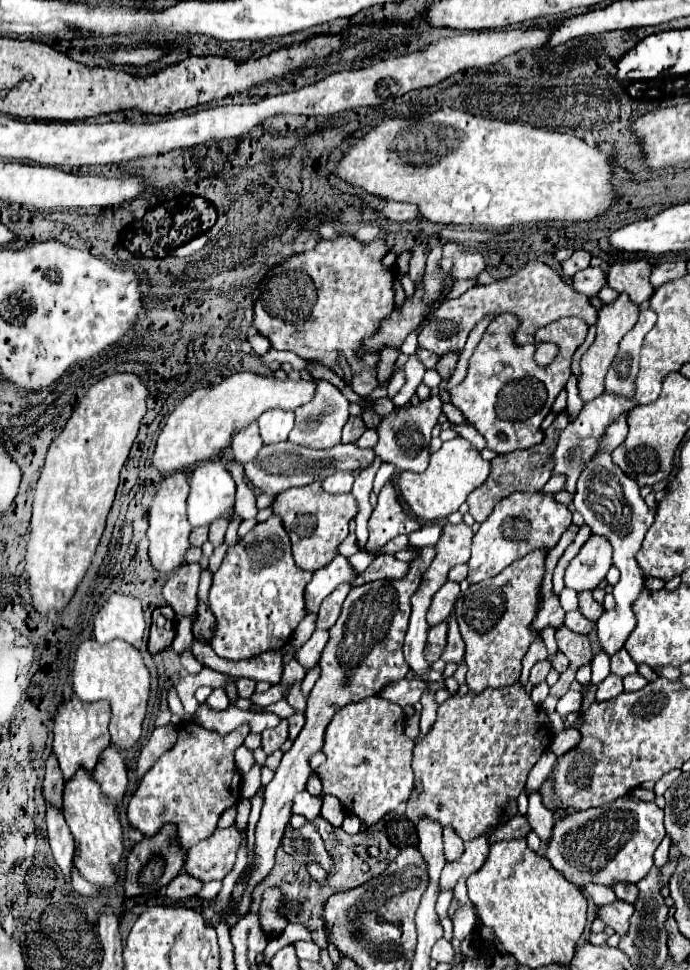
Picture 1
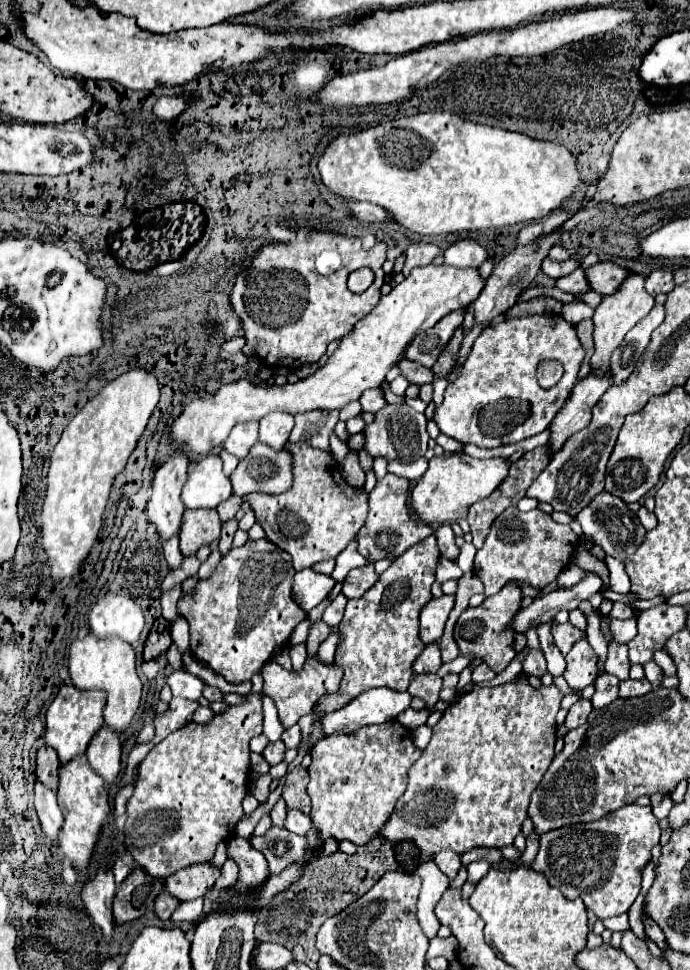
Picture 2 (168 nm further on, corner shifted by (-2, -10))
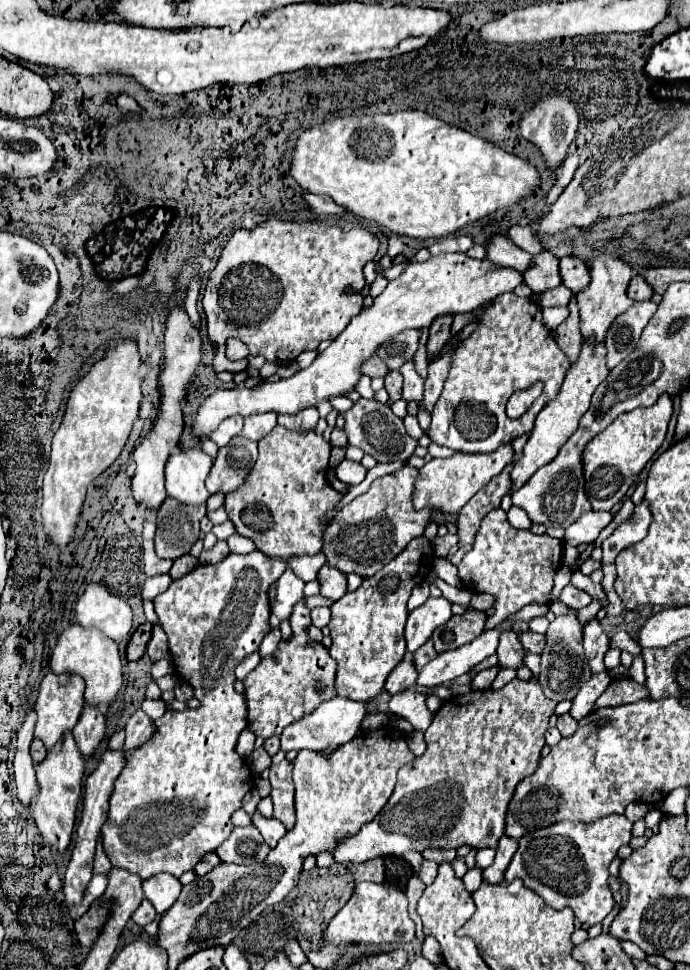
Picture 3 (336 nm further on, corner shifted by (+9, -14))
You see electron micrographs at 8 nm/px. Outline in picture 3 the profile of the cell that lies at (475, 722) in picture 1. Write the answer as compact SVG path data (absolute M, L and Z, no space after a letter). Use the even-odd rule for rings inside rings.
M513 679L499 691L469 691L445 701L425 731L427 751L399 769L397 787L387 805L371 823L363 825L357 835L343 839L337 845L333 853L335 861L363 863L379 855L405 855L413 849L423 853L425 849L459 849L461 845L475 849L497 847L499 839L505 835L505 817L513 791L519 781L533 775L539 765L541 749L545 745L543 735L555 705L557 703L543 695L537 679Z

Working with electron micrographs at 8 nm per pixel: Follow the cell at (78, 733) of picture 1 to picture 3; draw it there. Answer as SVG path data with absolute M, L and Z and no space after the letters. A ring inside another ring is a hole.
M55 673L45 675L39 687L37 703L35 703L35 713L37 713L35 737L41 739L45 747L55 747L63 739L63 735L77 725L83 713L83 707L85 707L83 693L85 693L85 681L79 675L77 677L75 675L55 675Z

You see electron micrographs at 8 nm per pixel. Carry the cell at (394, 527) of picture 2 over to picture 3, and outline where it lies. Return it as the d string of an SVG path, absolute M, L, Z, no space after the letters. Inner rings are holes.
M405 465L401 471L377 479L367 493L355 497L335 515L329 531L325 531L323 547L329 567L337 567L345 573L357 573L361 577L371 577L393 557L397 557L413 539L423 535L431 511L413 509L411 495L415 477L417 469Z

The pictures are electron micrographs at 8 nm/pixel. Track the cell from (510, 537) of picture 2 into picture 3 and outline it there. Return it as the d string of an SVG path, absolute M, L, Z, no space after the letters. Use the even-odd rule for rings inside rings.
M495 509L485 515L477 531L473 549L457 565L463 585L471 593L491 593L495 597L495 613L487 619L485 629L505 621L517 613L525 603L545 603L547 593L553 587L553 577L563 563L563 541L549 537L547 533L535 535L529 529L515 529L507 521L503 509Z

